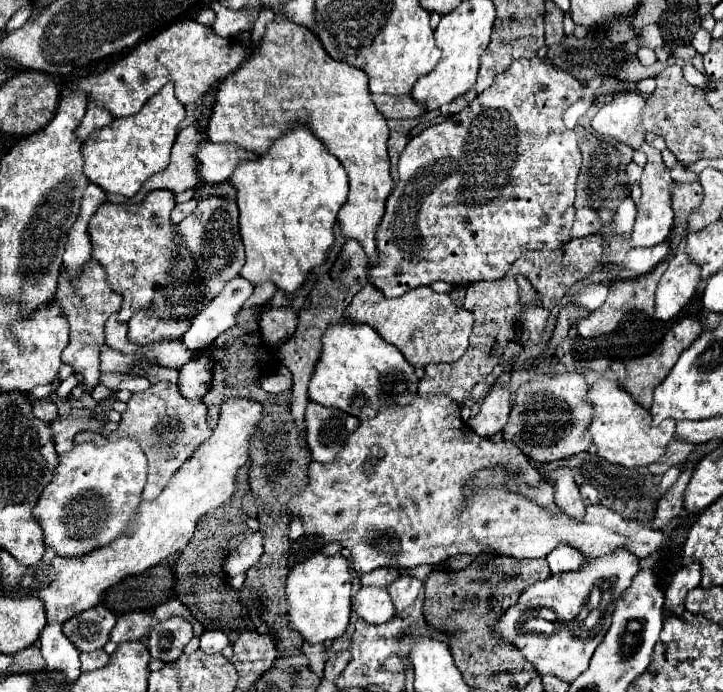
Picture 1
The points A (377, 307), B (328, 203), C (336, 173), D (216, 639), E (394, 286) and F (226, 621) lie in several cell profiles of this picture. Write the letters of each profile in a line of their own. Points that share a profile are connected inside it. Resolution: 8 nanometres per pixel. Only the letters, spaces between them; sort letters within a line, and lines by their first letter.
A
B C
D
E
F

